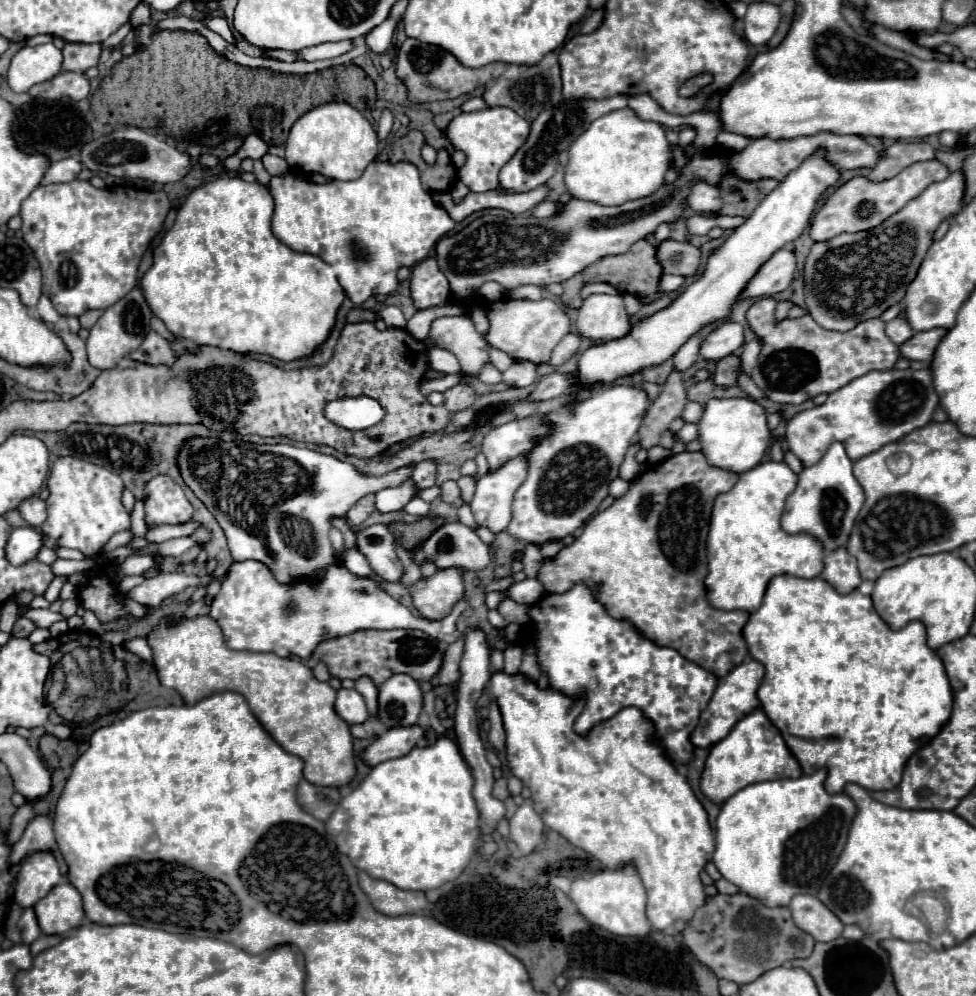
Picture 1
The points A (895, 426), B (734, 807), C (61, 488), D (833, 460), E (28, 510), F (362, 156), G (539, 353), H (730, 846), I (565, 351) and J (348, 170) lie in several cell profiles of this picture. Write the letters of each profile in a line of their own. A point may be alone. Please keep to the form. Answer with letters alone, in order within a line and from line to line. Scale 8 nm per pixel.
A
B H
C
D
E
F J
G
I

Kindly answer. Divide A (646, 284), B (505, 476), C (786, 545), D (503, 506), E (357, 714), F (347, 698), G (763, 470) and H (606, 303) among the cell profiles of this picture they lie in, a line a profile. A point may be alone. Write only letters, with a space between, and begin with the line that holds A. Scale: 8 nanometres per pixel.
A
B D
C G
E F
H

